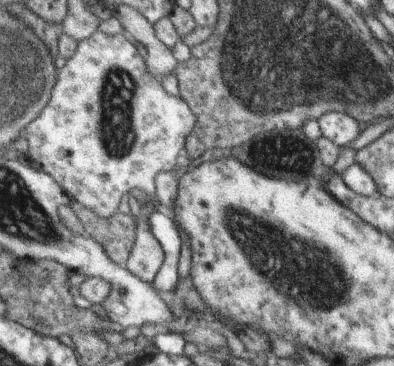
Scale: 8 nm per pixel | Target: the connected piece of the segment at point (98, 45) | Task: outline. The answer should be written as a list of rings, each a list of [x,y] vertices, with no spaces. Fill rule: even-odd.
[[[97,29],[89,38],[82,40],[78,43],[74,53],[68,58],[63,68],[60,70],[59,82],[55,85],[55,92],[50,100],[50,103],[44,108],[44,111],[39,115],[38,119],[35,119],[33,123],[29,123],[24,131],[24,135],[28,140],[28,151],[26,157],[30,163],[47,172],[51,175],[63,188],[64,191],[74,198],[76,201],[81,203],[83,206],[87,206],[93,213],[96,213],[101,217],[113,216],[115,212],[118,212],[121,202],[123,202],[123,196],[130,194],[135,189],[141,189],[147,191],[149,194],[149,204],[140,206],[139,211],[136,213],[137,226],[134,228],[135,240],[131,246],[127,263],[125,266],[139,278],[144,281],[154,282],[154,278],[159,274],[161,267],[164,263],[165,253],[161,243],[155,238],[150,229],[148,223],[148,216],[153,212],[157,211],[154,208],[156,205],[155,192],[155,178],[159,172],[172,171],[179,166],[177,160],[180,160],[181,150],[185,148],[185,142],[188,142],[189,134],[195,132],[195,126],[197,126],[197,114],[189,108],[189,104],[181,98],[180,95],[173,95],[165,90],[165,86],[161,84],[161,80],[154,74],[151,74],[147,70],[147,64],[145,64],[145,58],[141,56],[141,52],[137,50],[137,46],[133,44],[132,39],[129,38],[125,33],[117,35],[107,35],[105,32],[101,32]]]

